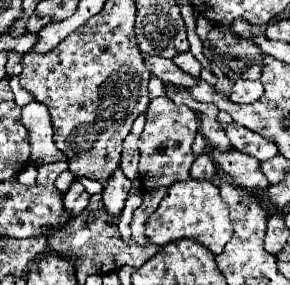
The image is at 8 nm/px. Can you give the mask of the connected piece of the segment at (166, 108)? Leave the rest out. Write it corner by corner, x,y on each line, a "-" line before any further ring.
154,98
150,102
148,112
146,112
146,126
144,126
144,132
140,134
140,142
138,142
138,148
140,148
138,172
144,180
144,194
142,194
142,206
134,212
134,218
130,224
132,240
136,244
140,244
140,246
148,244
148,238
144,236
144,224
146,224
148,216
158,208
158,204
164,198
170,184
174,184
176,180
190,178
190,164
196,158
192,154
192,142
194,142
198,128
200,128
200,122
188,106
176,106
174,102
170,102
170,98

